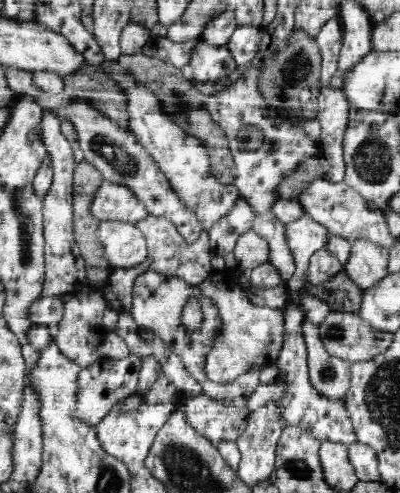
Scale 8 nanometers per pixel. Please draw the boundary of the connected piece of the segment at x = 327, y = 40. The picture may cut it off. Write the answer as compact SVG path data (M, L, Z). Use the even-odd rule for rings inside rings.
M337 16L328 20L314 36L321 57L321 82L331 84L332 77L339 69L339 56L342 50L342 27Z

